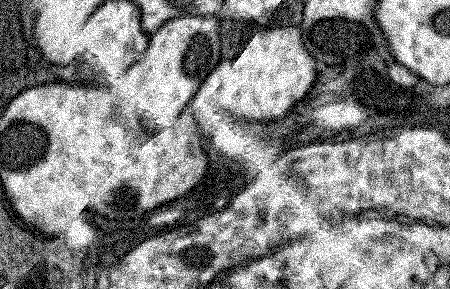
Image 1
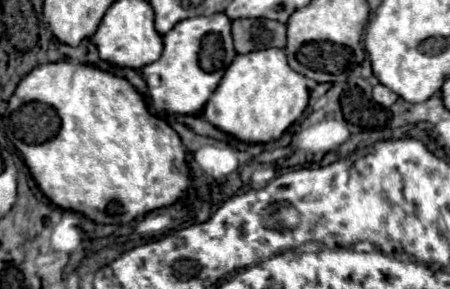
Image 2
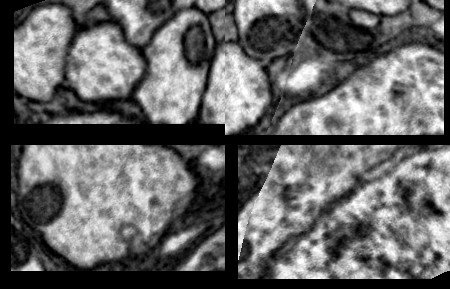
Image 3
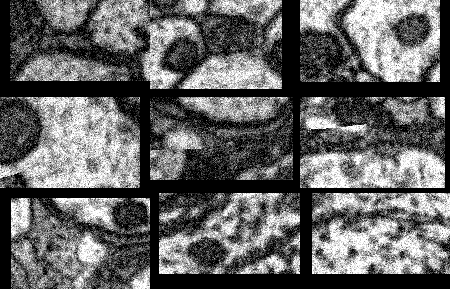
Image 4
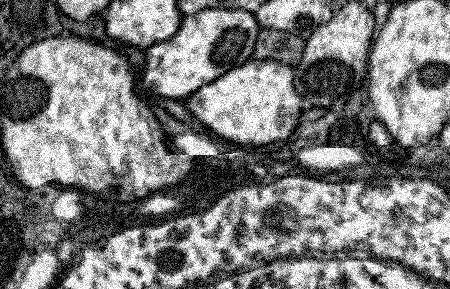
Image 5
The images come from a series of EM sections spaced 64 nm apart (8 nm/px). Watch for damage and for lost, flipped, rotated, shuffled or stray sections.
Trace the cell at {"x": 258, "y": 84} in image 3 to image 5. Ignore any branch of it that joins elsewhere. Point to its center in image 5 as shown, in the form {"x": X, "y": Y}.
{"x": 252, "y": 105}

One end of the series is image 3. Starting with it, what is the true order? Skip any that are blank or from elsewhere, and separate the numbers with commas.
3, 5, 2, 1, 4

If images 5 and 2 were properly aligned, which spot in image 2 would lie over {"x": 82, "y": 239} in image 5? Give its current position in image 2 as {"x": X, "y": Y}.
{"x": 86, "y": 267}

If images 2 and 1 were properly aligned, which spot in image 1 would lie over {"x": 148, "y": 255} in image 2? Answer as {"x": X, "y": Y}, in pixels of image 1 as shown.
{"x": 160, "y": 245}

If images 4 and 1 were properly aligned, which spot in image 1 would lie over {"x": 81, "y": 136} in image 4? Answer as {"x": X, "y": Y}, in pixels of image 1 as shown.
{"x": 97, "y": 153}

